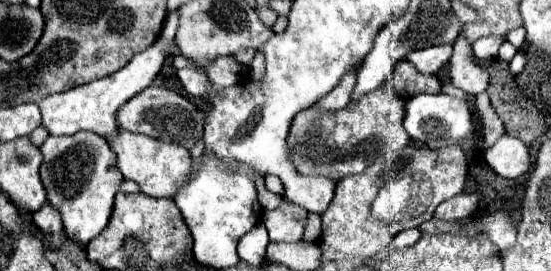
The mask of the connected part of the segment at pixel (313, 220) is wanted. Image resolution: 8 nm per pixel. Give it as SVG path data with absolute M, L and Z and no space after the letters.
M309 213L303 240L315 242L321 234L321 217L315 213Z

